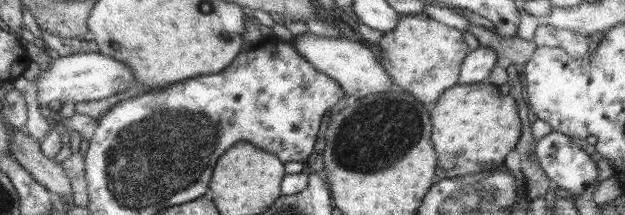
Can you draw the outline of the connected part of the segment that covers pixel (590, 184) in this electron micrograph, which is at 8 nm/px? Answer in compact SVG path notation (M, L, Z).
M551 131L535 143L535 155L539 165L547 175L549 181L556 183L556 187L565 189L574 195L591 195L596 189L596 164L588 154L577 144L572 143L563 134Z

